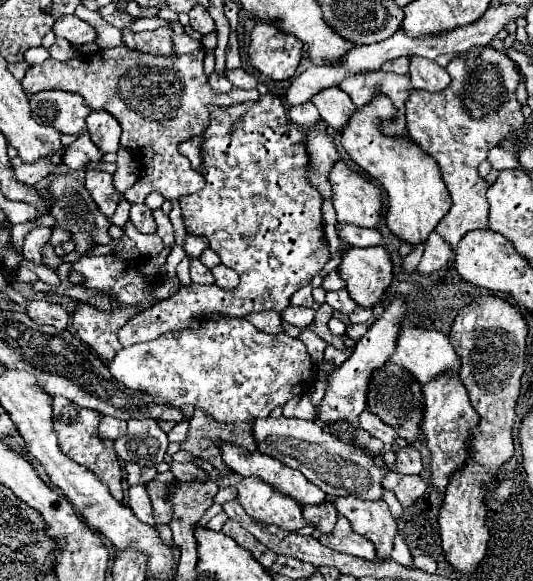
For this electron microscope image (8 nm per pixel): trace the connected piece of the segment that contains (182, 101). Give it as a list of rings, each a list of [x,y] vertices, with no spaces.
[[[127,47],[101,49],[93,55],[77,55],[69,61],[47,59],[41,65],[27,69],[21,81],[27,95],[43,89],[63,89],[81,93],[85,105],[111,113],[123,131],[121,147],[137,153],[141,175],[137,183],[125,193],[129,203],[143,203],[151,191],[159,191],[165,199],[179,199],[205,187],[203,175],[177,151],[177,145],[189,137],[205,131],[207,103],[223,105],[229,95],[215,93],[203,71],[203,51],[197,49],[189,55],[141,55]]]

